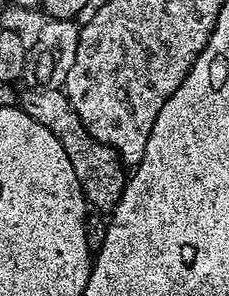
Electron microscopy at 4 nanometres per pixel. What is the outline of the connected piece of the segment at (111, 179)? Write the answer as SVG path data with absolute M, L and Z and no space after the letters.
M26 87L19 89L17 93L18 106L25 111L30 118L36 119L43 127L49 127L53 135L58 137L65 150L65 155L69 158L69 163L73 166L73 171L77 174L78 182L81 183L83 197L88 204L95 208L112 212L116 203L123 194L123 189L127 182L127 171L124 162L115 149L108 145L101 144L84 124L80 121L72 104L64 90L58 89L38 89Z

